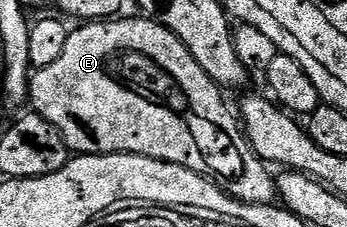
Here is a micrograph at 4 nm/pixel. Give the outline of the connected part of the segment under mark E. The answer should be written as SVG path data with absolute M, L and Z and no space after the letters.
M114 17L108 21L89 21L76 31L70 30L67 37L67 45L63 45L63 54L59 56L59 61L51 65L34 70L29 80L29 103L32 110L38 115L42 115L59 133L65 138L65 143L70 152L83 155L142 155L158 159L164 163L174 163L180 167L186 167L195 172L196 175L203 175L211 183L216 183L222 191L228 191L234 199L241 203L260 203L269 205L278 198L277 181L274 172L267 166L264 159L260 159L249 146L249 140L242 128L239 126L239 119L236 114L229 112L229 107L225 104L222 88L214 83L207 73L191 57L191 53L183 45L183 41L177 34L164 27L152 17L140 17L141 19L125 19L126 17Z

